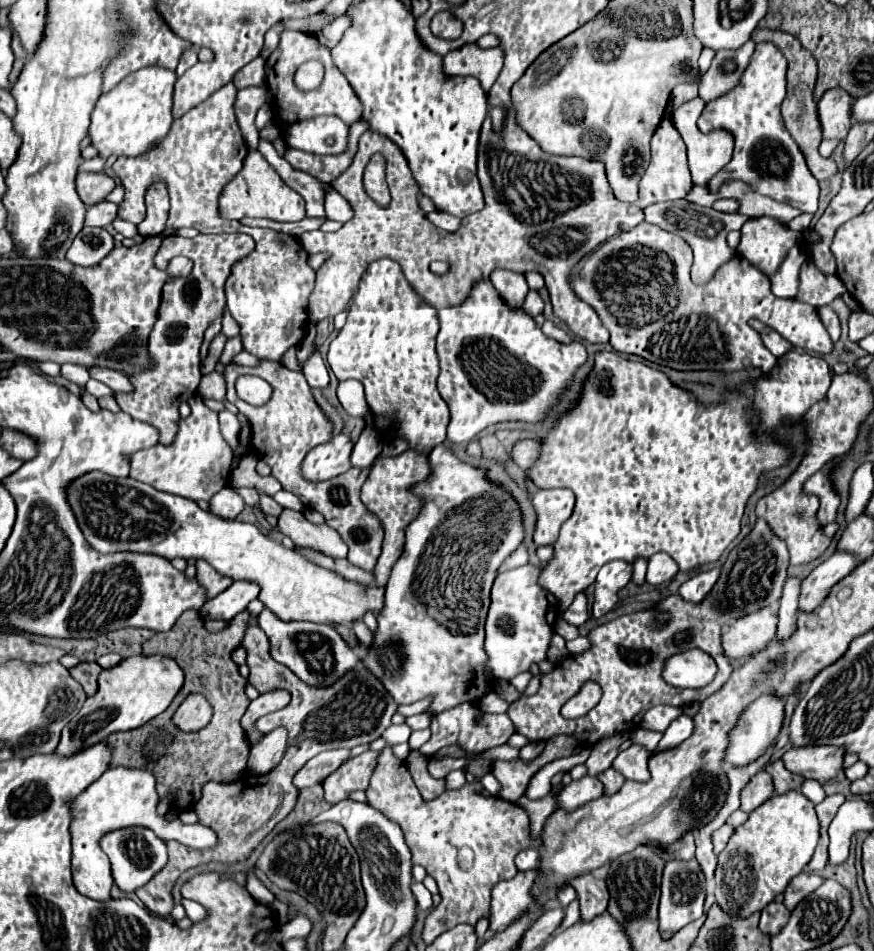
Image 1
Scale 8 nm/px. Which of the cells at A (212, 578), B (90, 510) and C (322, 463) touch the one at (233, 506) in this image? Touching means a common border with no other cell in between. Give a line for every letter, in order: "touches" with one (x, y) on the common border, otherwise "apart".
A: apart
B: touches (220, 516)
C: apart

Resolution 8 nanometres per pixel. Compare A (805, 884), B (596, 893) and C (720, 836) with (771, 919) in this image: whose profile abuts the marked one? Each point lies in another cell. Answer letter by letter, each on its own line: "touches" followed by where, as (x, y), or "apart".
A: touches (786, 907)
B: apart
C: apart

